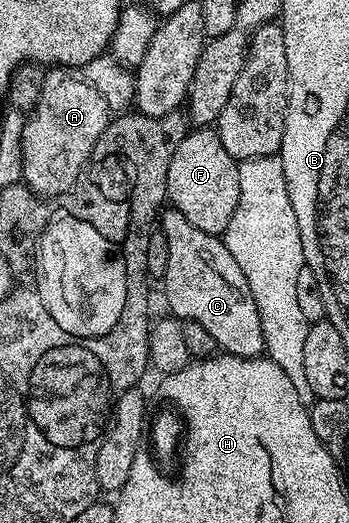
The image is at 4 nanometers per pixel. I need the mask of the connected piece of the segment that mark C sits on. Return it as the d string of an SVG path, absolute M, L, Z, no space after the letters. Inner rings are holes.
M172 207L166 208L160 214L159 231L167 239L167 247L169 248L169 271L167 274L167 282L169 281L168 312L181 321L194 321L201 324L210 333L211 339L215 339L217 346L226 353L233 353L236 357L262 356L265 353L265 340L263 339L263 323L259 323L259 307L255 307L255 295L251 295L251 287L247 287L247 278L244 277L243 271L239 271L239 263L235 263L235 259L231 259L231 251L227 251L224 240L216 233L199 231L199 227L194 227L191 223L187 223L187 218L183 216L183 211Z

